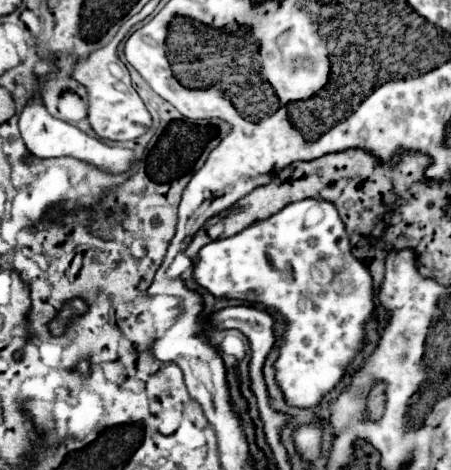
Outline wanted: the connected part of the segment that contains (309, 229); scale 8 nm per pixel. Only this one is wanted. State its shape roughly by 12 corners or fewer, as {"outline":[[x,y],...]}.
{"outline":[[336,207],[204,245],[194,281],[284,319],[288,405],[316,409],[374,319]]}

